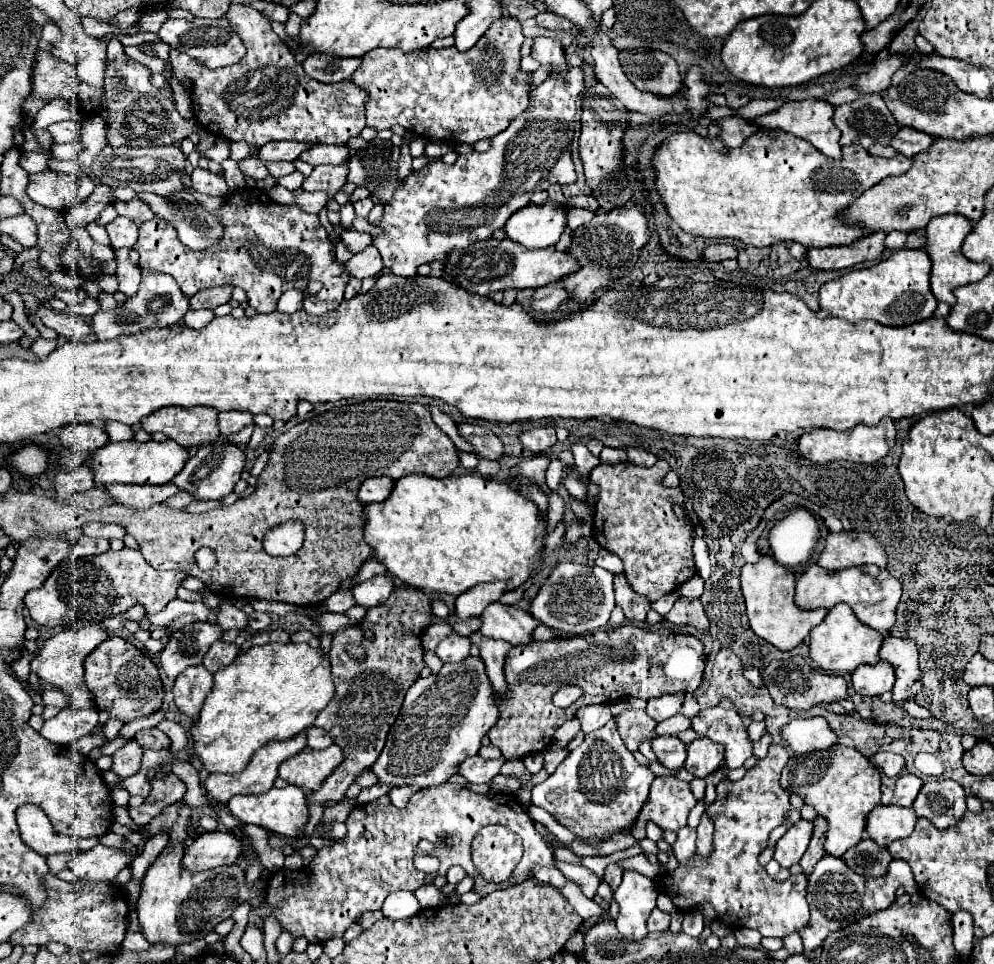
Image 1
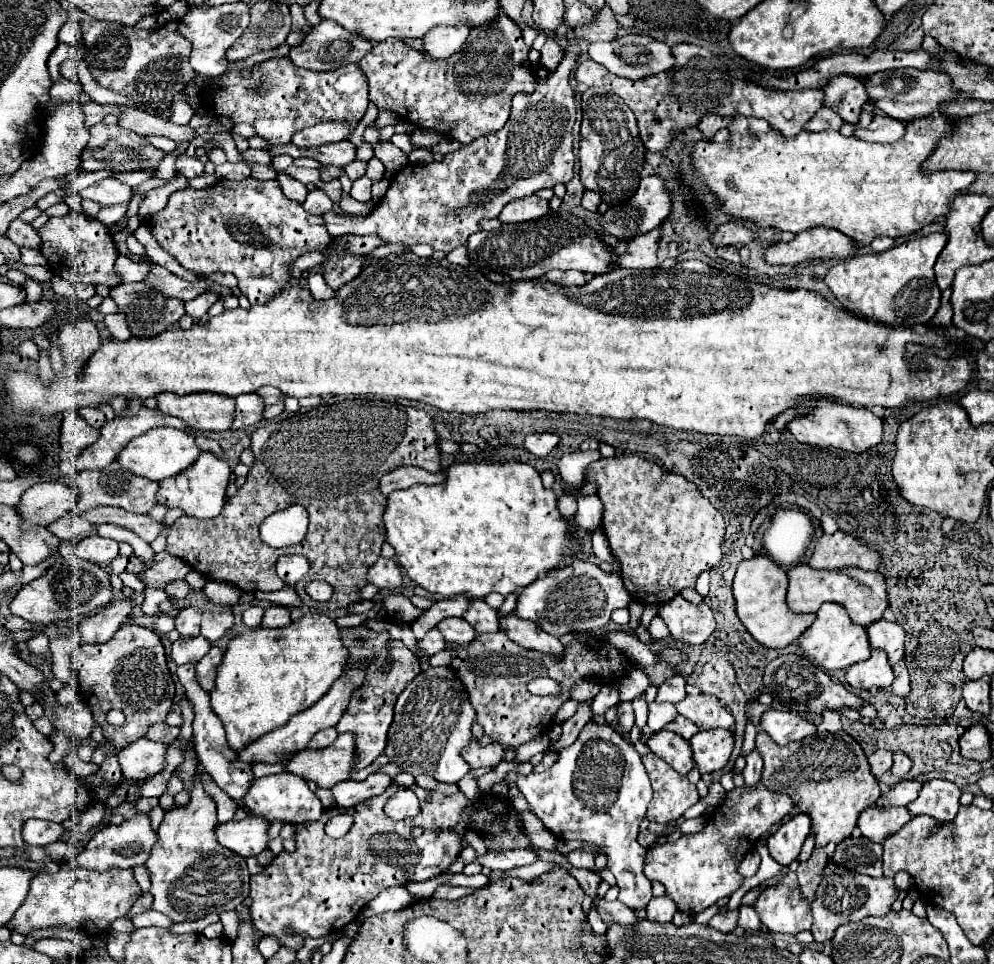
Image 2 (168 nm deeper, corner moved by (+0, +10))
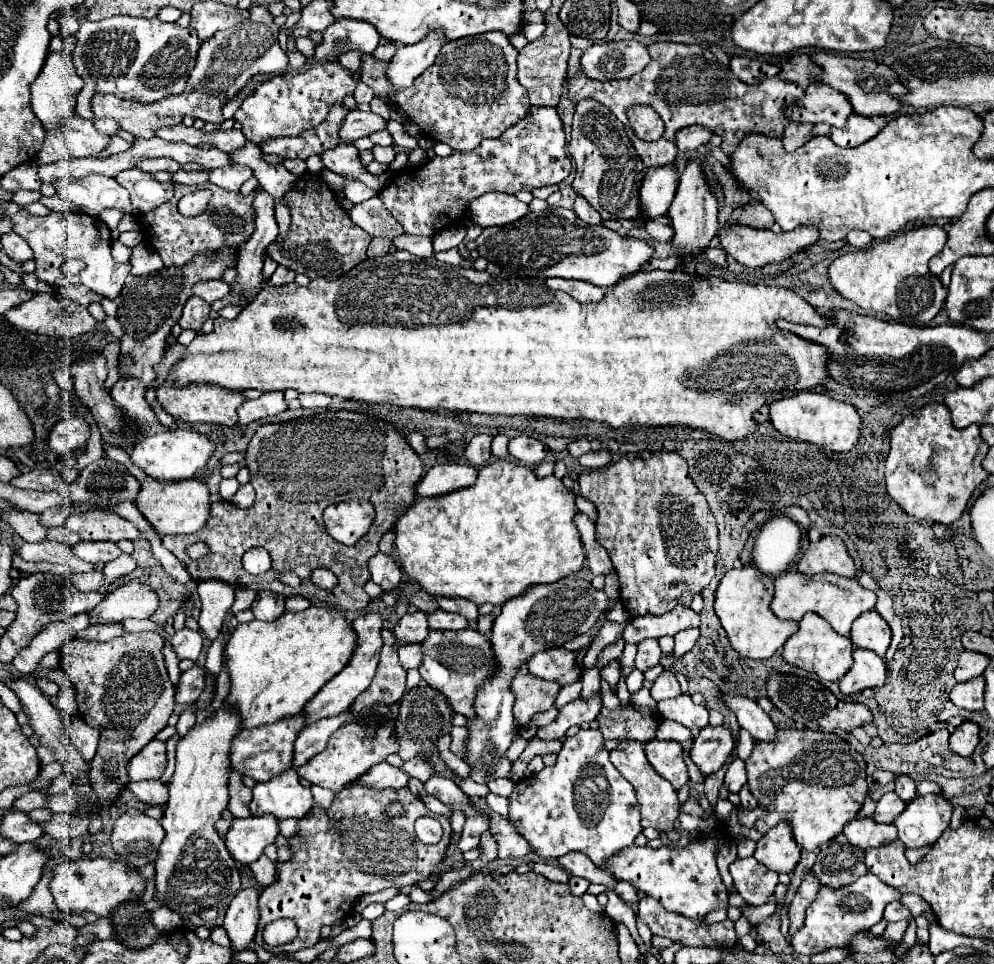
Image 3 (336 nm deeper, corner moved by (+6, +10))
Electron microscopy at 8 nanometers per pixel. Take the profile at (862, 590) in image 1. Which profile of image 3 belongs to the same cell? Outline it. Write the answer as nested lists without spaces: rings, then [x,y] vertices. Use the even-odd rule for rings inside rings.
[[[787,570],[775,578],[775,598],[771,602],[771,610],[779,618],[787,620],[801,620],[805,612],[817,612],[821,614],[839,634],[849,636],[851,624],[863,614],[875,608],[877,596],[863,588],[859,582],[855,582],[853,590],[843,590],[831,582],[815,582],[813,578],[797,572],[797,570]]]

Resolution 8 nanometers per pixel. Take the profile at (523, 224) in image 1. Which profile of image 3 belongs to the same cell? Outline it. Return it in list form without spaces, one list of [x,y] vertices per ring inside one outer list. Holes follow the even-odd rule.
[[[485,194],[473,200],[469,206],[469,218],[477,222],[479,226],[505,226],[529,212],[529,204],[521,202],[515,196],[505,196],[505,194]]]

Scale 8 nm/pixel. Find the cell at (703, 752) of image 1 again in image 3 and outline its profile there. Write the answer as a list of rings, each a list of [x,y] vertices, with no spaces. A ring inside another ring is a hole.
[[[705,726],[693,738],[693,748],[689,754],[691,760],[697,764],[697,768],[701,770],[701,774],[709,776],[725,764],[731,750],[733,736],[727,726]]]

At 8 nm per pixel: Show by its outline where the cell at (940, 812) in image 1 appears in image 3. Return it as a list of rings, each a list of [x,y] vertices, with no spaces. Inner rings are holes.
[[[943,794],[917,796],[897,816],[895,826],[907,848],[931,846],[949,826],[953,804]]]

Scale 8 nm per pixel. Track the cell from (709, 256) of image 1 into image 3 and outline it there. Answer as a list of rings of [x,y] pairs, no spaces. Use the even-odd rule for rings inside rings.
[[[747,204],[747,206],[739,208],[739,218],[735,220],[735,224],[769,230],[775,224],[775,220],[773,220],[773,214],[763,204],[757,204],[757,206]]]

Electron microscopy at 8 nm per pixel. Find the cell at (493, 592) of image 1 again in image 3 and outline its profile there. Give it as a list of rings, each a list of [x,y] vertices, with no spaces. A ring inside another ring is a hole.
[[[417,610],[413,614],[405,614],[397,626],[393,628],[395,636],[397,636],[397,644],[403,644],[403,642],[423,642],[429,634],[429,612],[423,612],[423,610]]]

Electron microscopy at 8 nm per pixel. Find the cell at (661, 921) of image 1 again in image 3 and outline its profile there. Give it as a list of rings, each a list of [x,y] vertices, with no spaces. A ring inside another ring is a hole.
[[[643,898],[639,902],[637,916],[651,928],[657,936],[667,936],[673,942],[679,940],[685,946],[711,946],[713,944],[735,944],[737,936],[733,930],[733,922],[727,918],[723,922],[705,926],[699,920],[689,920],[685,916],[677,916],[657,904],[653,898]]]

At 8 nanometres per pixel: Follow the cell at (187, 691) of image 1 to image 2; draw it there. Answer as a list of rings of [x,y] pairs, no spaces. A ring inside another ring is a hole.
[[[183,664],[177,668],[177,676],[185,688],[187,698],[193,702],[193,710],[195,710],[195,720],[193,720],[193,734],[195,734],[195,752],[199,762],[203,764],[203,770],[215,780],[215,784],[229,796],[233,798],[241,808],[243,808],[243,796],[247,794],[247,788],[253,782],[253,772],[249,764],[243,764],[239,760],[235,760],[237,752],[233,748],[229,748],[227,740],[225,740],[225,728],[223,722],[215,716],[211,704],[209,704],[209,696],[205,690],[201,690],[201,686],[195,680],[195,666],[193,664]]]

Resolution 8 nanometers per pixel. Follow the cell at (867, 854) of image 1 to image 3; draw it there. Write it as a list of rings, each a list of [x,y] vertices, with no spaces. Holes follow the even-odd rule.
[[[831,842],[821,848],[811,870],[823,886],[831,888],[847,886],[869,872],[865,866],[865,850],[851,846],[849,842]]]

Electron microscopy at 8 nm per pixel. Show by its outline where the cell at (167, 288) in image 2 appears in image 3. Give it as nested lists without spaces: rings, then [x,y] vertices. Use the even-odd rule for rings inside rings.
[[[203,280],[203,282],[199,282],[199,284],[195,284],[191,288],[191,294],[203,298],[209,304],[213,304],[215,300],[229,294],[229,286],[225,282],[221,282],[221,280]]]

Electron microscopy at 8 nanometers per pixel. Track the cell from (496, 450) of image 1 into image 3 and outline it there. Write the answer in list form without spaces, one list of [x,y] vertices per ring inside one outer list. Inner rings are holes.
[[[477,434],[469,444],[467,444],[467,450],[465,450],[465,456],[471,464],[475,466],[483,466],[485,462],[491,460],[491,436],[489,434]]]

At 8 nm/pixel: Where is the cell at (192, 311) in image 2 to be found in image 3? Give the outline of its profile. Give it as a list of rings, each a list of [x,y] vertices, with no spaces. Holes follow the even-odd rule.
[[[191,296],[183,308],[183,314],[179,318],[179,326],[199,332],[203,322],[209,318],[209,312],[211,312],[211,306],[205,300]]]

